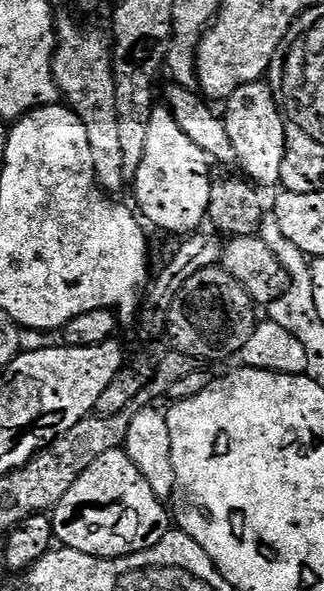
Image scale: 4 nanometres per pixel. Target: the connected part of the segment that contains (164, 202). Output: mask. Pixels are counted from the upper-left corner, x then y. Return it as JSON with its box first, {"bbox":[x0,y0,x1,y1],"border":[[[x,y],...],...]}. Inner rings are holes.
{"bbox":[132,107,212,235],"border":[[[155,107],[148,123],[148,136],[144,139],[144,159],[140,159],[140,167],[132,179],[133,204],[137,212],[166,233],[191,235],[199,232],[207,220],[210,168],[212,165],[206,153],[200,151],[184,131],[180,131],[170,110]]]}

